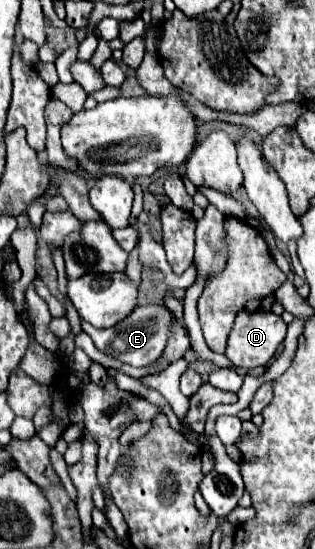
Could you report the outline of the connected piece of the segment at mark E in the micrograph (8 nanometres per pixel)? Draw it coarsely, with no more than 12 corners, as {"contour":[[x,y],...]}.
{"contour":[[136,306],[128,318],[82,330],[106,356],[146,366],[164,352],[168,308]]}

